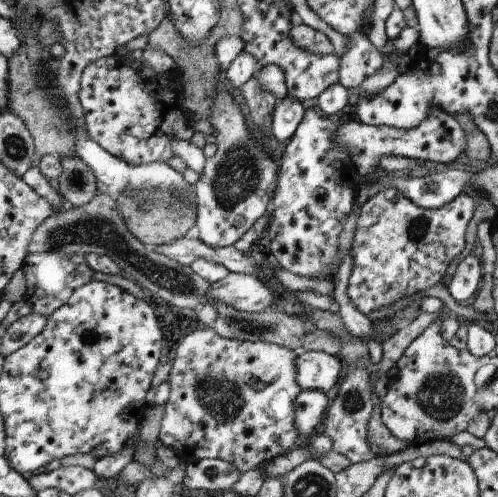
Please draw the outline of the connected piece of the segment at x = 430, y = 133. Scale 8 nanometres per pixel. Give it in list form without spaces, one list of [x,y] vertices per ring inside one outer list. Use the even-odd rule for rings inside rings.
[[[437,106],[429,108],[429,114],[418,126],[411,129],[395,129],[385,125],[367,125],[355,118],[342,122],[335,140],[347,148],[360,177],[375,175],[379,156],[400,156],[415,161],[423,160],[426,165],[453,162],[465,148],[465,134],[453,116]]]

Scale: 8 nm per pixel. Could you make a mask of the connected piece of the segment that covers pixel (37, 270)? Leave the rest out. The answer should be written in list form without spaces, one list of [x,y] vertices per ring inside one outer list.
[[[28,254],[23,272],[27,276],[26,300],[33,304],[33,313],[51,316],[71,301],[77,288],[82,288],[94,281],[94,271],[87,263],[87,255],[72,256]]]

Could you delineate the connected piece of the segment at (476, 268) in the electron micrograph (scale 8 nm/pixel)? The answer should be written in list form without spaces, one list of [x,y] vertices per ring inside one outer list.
[[[473,250],[457,264],[446,286],[451,298],[458,304],[468,299],[479,288],[482,276],[478,250]]]

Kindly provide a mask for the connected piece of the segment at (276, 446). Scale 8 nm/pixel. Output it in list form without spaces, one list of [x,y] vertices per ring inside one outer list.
[[[211,326],[193,332],[190,338],[181,340],[177,344],[177,350],[175,350],[175,357],[168,376],[171,395],[164,408],[165,416],[160,422],[159,441],[173,444],[177,448],[179,456],[190,456],[191,463],[205,458],[220,458],[232,464],[237,464],[239,470],[243,472],[265,466],[265,462],[271,462],[273,458],[289,453],[289,450],[295,446],[297,436],[299,436],[297,422],[295,421],[295,404],[297,403],[298,393],[302,389],[299,388],[298,382],[295,381],[295,360],[297,357],[298,350],[291,350],[291,348],[285,348],[285,346],[273,343],[227,339],[219,336]]]

